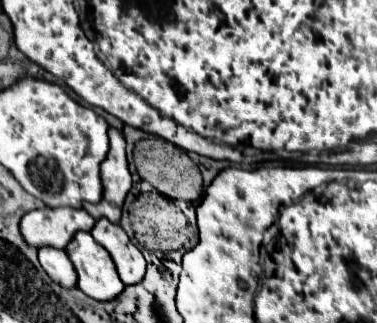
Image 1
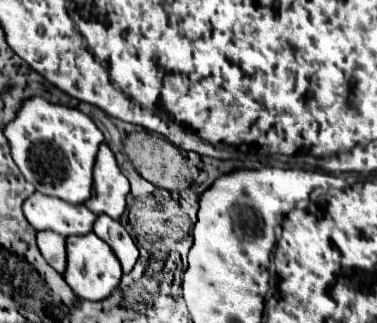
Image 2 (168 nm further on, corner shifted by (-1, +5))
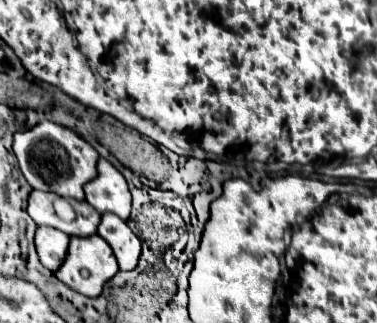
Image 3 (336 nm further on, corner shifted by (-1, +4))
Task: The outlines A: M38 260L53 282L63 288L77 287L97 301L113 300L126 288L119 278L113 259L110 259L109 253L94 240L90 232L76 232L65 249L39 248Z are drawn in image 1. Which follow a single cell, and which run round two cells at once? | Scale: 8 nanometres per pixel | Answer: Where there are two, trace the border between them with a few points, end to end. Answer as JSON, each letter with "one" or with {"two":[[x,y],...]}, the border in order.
{"A":{"two":[[64,249],[77,275],[76,286]]}}

